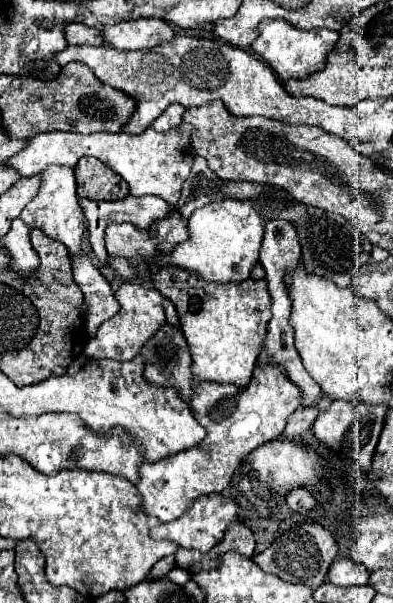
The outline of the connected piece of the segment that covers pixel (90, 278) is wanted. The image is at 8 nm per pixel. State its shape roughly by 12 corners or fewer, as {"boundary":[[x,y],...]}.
{"boundary":[[85,253],[73,267],[89,305],[87,335],[119,311],[109,281]]}

